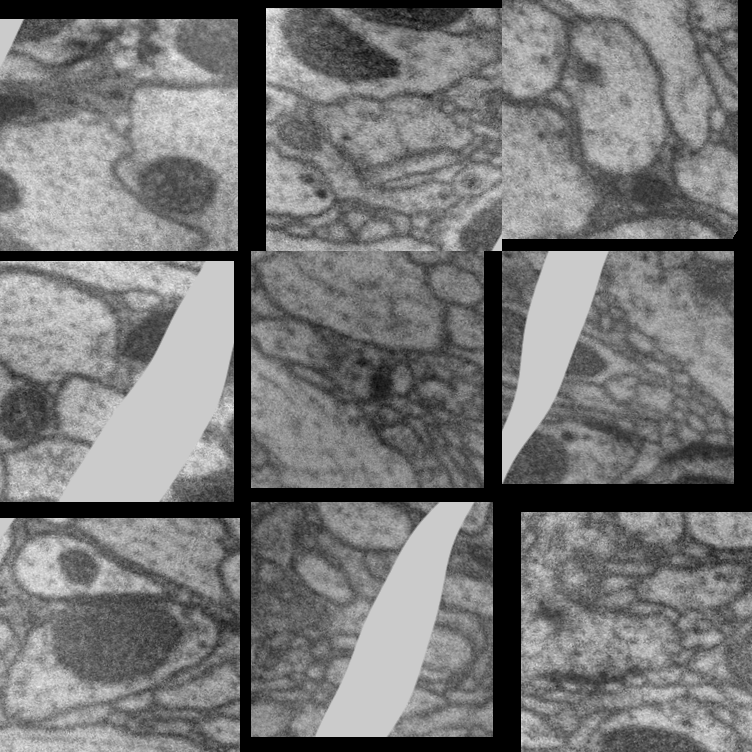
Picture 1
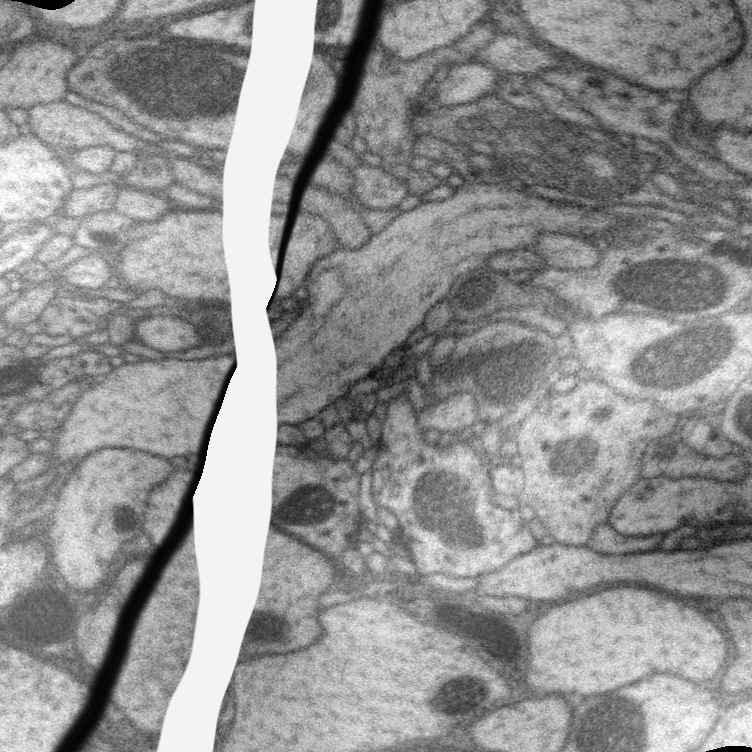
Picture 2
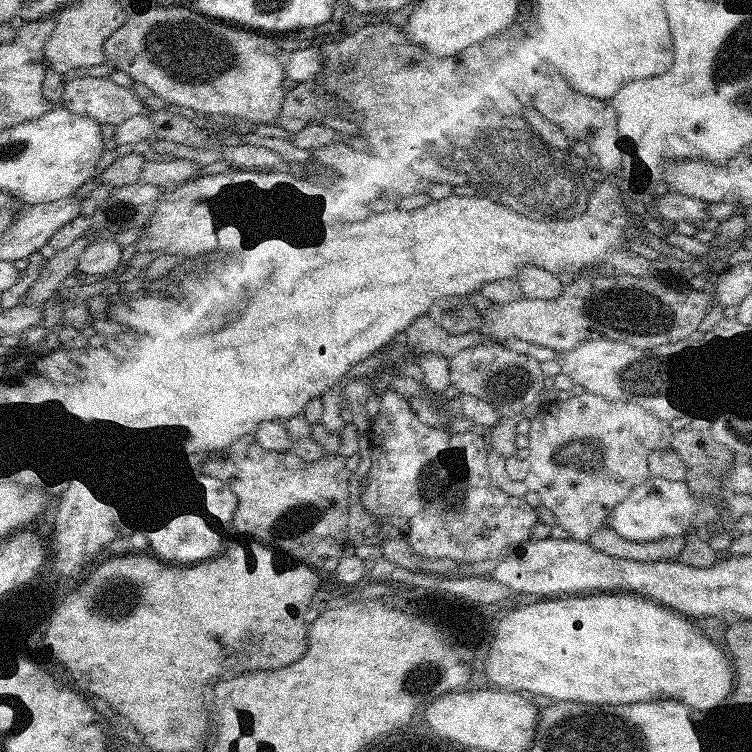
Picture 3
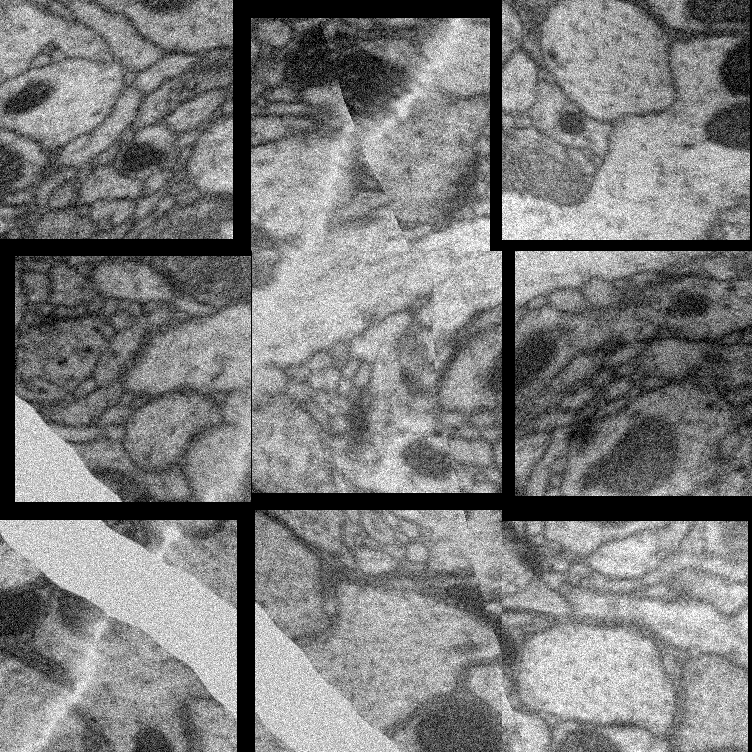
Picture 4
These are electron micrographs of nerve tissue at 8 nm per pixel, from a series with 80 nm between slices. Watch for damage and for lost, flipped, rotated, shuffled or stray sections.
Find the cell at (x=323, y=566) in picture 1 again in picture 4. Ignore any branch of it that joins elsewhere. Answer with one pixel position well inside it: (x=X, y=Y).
(x=515, y=90)

